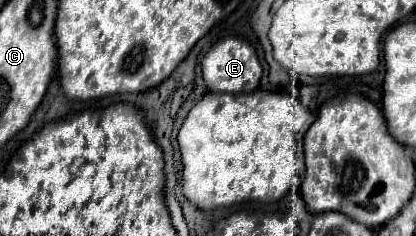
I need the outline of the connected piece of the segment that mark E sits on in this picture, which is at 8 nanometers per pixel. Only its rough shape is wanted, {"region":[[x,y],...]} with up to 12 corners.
{"region":[[238,37],[202,59],[210,91],[248,93],[262,77],[254,47]]}

